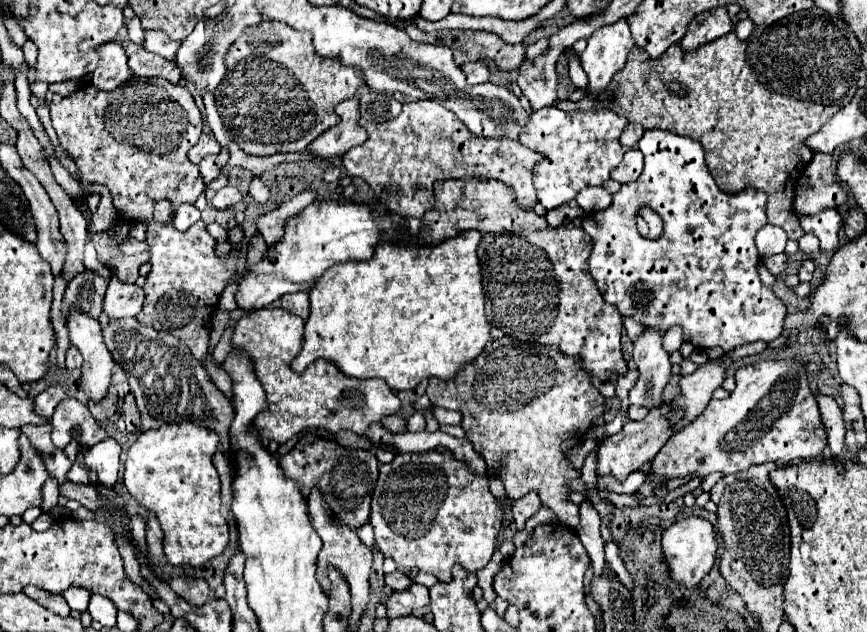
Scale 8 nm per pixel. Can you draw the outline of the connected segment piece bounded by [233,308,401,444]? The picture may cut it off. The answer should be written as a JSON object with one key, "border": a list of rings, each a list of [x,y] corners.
{"border":[[[283,308],[249,312],[235,328],[233,346],[245,350],[255,360],[255,374],[267,392],[269,414],[255,418],[255,428],[263,438],[285,444],[293,434],[305,428],[325,428],[333,434],[349,430],[357,436],[365,436],[371,424],[379,424],[399,410],[401,402],[385,380],[355,380],[343,376],[329,360],[315,360],[303,374],[295,374],[291,360],[303,346],[303,334],[305,322]]]}

